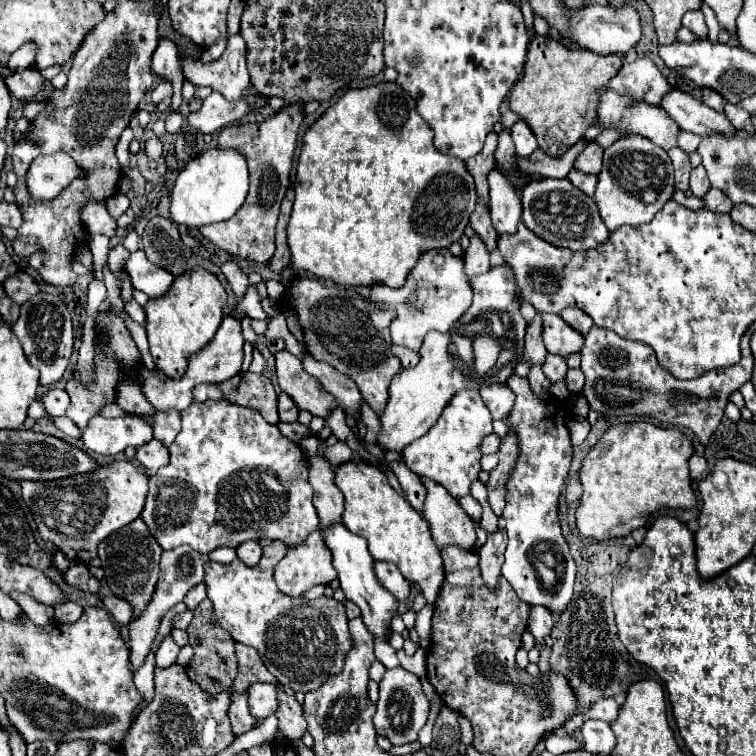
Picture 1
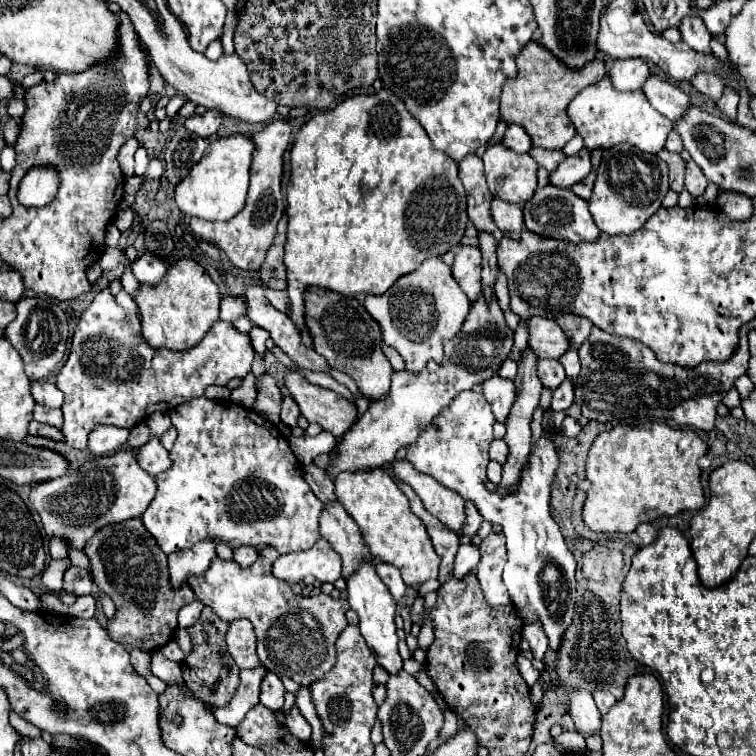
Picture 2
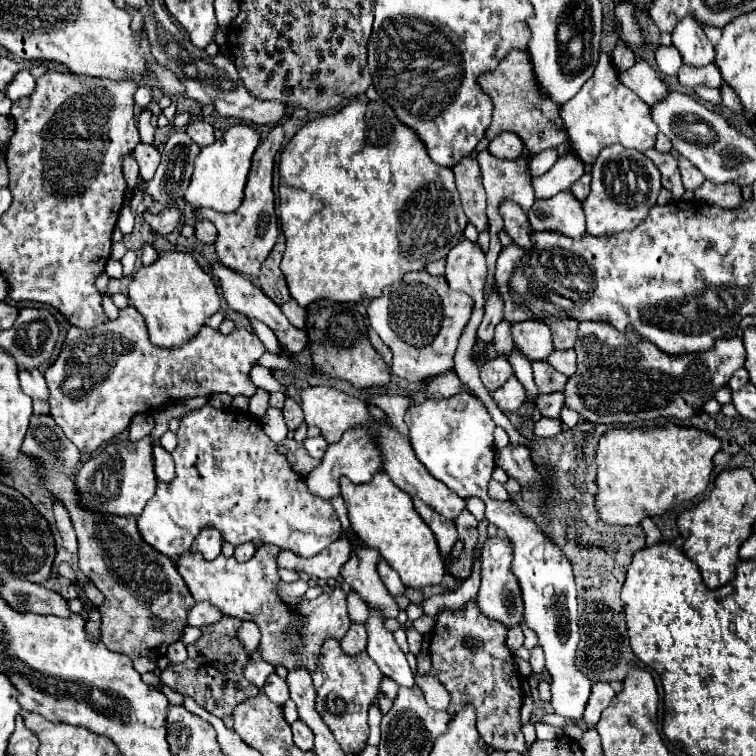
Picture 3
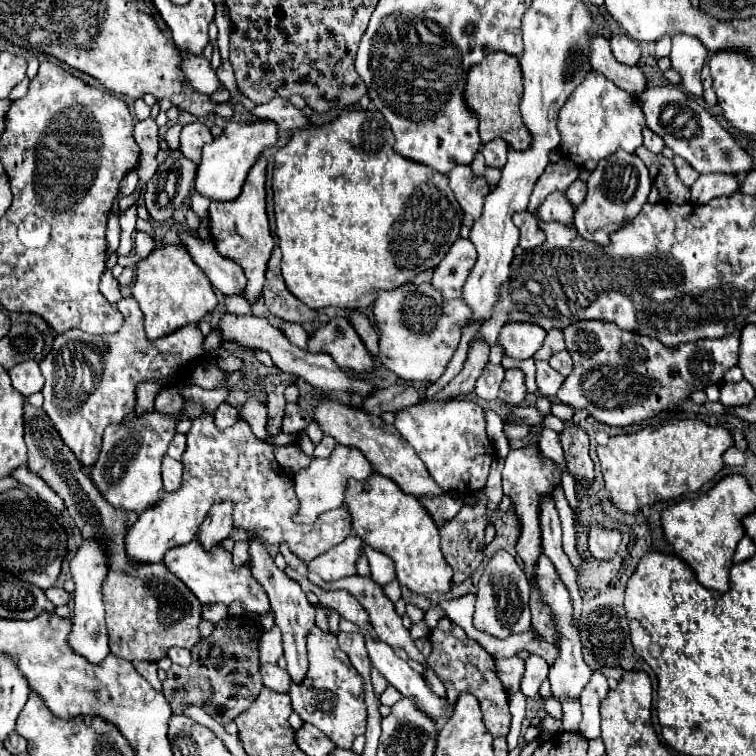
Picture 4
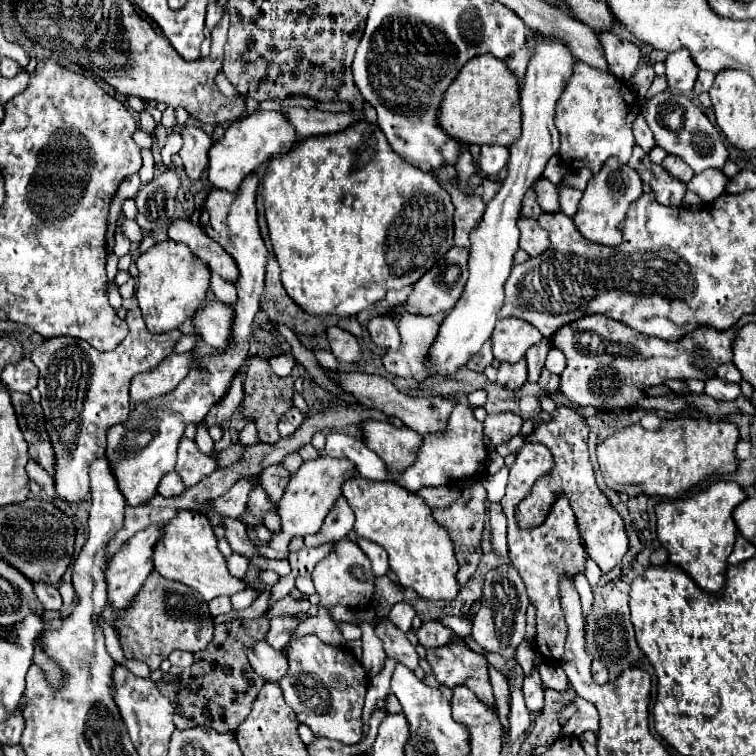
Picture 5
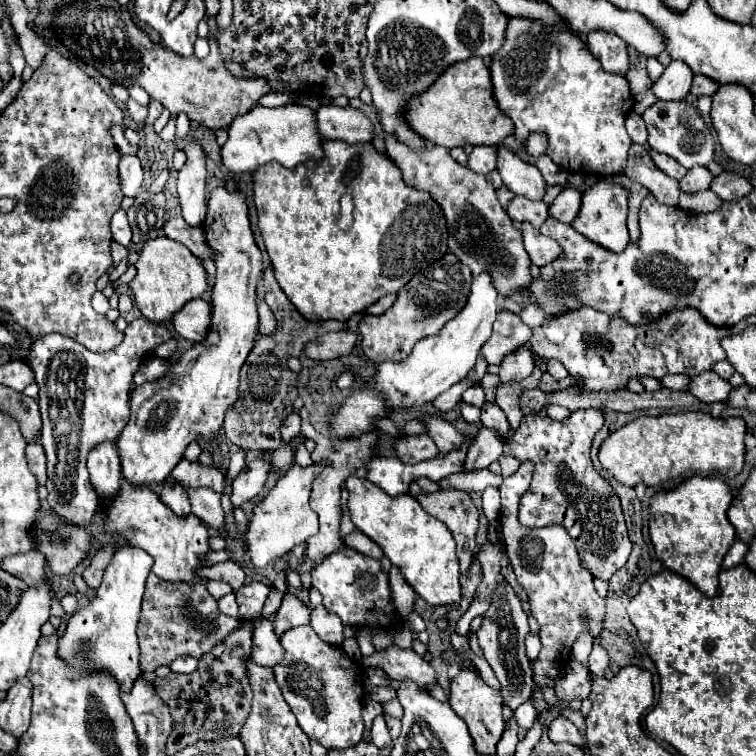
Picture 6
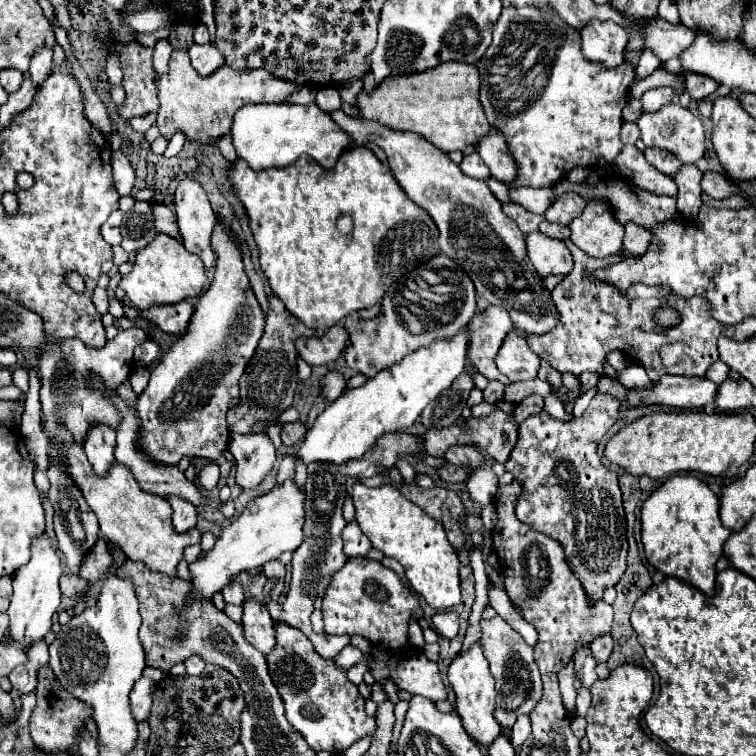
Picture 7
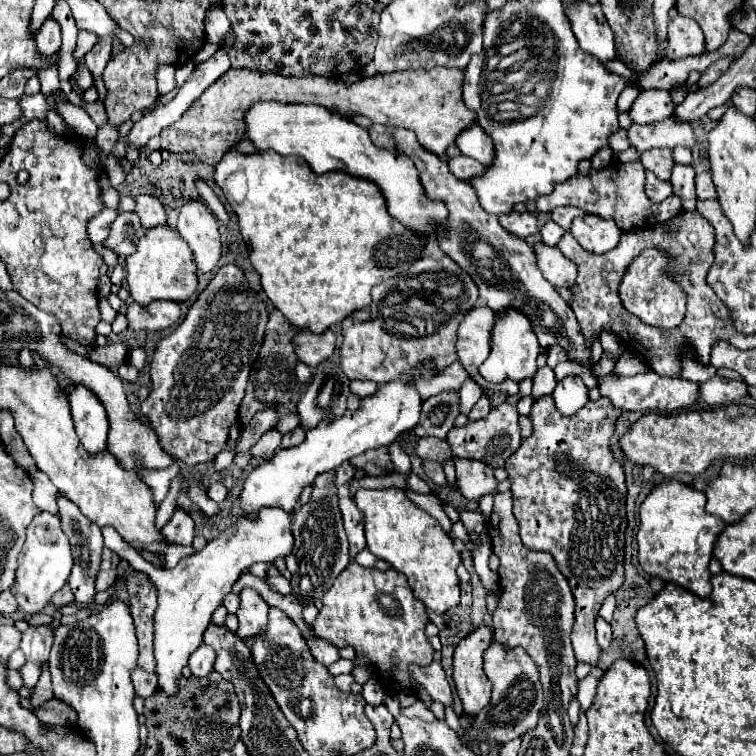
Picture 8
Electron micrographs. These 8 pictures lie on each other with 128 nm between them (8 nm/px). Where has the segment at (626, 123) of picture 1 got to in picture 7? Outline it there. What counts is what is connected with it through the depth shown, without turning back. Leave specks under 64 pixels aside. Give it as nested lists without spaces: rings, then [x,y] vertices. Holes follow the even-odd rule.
[[[504,8],[494,28],[494,38],[478,62],[480,70],[480,102],[486,118],[506,138],[510,152],[518,164],[518,178],[512,184],[548,188],[562,180],[576,166],[596,166],[600,158],[608,164],[622,152],[620,140],[622,110],[628,102],[628,86],[634,78],[634,68],[622,64],[620,68],[604,68],[590,62],[580,52],[580,32],[568,26],[556,12],[548,8]]]

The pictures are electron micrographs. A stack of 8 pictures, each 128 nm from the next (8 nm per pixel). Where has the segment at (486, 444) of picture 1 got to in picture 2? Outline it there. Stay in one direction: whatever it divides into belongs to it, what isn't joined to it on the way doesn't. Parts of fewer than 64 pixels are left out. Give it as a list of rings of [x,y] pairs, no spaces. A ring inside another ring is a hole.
[[[494,440],[494,442],[490,444],[490,458],[496,460],[496,462],[500,462],[500,464],[504,464],[506,456],[508,456],[508,446],[506,446],[506,442],[504,442],[504,440]]]

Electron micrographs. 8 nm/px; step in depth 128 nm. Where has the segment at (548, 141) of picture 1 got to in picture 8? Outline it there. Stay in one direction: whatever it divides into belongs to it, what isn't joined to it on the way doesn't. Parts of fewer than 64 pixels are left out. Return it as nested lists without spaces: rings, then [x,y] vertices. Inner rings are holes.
[[[230,68],[184,116],[164,128],[160,134],[162,148],[170,152],[192,152],[206,164],[218,164],[224,152],[228,152],[238,138],[244,136],[242,116],[250,104],[258,100],[274,102],[306,102],[320,104],[324,108],[334,108],[340,114],[368,116],[378,124],[392,124],[410,128],[416,132],[418,142],[434,152],[444,156],[448,146],[456,142],[456,136],[478,122],[478,116],[462,100],[464,72],[460,68],[432,68],[432,70],[404,70],[392,74],[376,74],[356,82],[354,86],[344,86],[340,78],[326,76],[280,76],[274,72],[252,72],[250,68]]]

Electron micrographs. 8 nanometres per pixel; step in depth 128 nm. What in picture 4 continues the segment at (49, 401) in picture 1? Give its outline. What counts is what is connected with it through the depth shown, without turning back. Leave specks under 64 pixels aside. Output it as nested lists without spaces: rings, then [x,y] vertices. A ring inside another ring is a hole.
[[[34,360],[16,364],[12,370],[8,370],[8,374],[12,378],[12,386],[24,396],[42,392],[42,388],[44,388],[44,376],[38,368],[38,362],[34,362]]]

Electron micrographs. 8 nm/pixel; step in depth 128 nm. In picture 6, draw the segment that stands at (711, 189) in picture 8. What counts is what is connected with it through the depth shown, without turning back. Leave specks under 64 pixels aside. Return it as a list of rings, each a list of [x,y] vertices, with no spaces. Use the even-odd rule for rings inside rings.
[[[722,172],[722,174],[716,176],[714,182],[712,182],[712,190],[714,190],[722,200],[738,200],[738,198],[750,194],[752,188],[754,188],[754,186],[752,186],[744,176],[736,174],[736,172]]]

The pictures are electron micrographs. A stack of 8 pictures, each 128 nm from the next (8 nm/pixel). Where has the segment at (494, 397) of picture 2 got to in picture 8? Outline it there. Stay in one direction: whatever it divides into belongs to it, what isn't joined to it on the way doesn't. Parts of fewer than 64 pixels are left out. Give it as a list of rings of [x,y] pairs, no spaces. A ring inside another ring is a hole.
[[[506,312],[504,316],[498,316],[494,332],[492,332],[492,350],[488,360],[480,366],[480,374],[490,382],[502,382],[506,378],[512,378],[516,382],[524,378],[532,378],[538,370],[536,358],[540,354],[538,338],[530,326],[530,320],[522,312]]]

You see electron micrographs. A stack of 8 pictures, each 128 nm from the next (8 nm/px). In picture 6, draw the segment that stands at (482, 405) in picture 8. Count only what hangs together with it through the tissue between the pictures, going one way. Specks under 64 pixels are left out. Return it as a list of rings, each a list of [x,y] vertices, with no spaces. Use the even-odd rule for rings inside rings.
[[[534,354],[534,372],[518,382],[518,384],[498,384],[500,388],[496,388],[496,404],[504,410],[504,414],[508,416],[508,422],[510,422],[510,428],[516,430],[522,422],[522,410],[520,410],[520,402],[518,402],[518,396],[528,390],[528,388],[536,388],[538,382],[540,382],[540,376],[542,376],[542,370],[540,370],[540,356]]]

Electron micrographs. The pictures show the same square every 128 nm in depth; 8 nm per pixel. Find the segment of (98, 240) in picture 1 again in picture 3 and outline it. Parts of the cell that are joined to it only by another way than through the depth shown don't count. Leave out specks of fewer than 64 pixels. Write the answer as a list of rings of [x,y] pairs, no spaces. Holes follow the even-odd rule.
[[[136,308],[120,310],[116,320],[106,320],[96,328],[78,328],[72,326],[64,340],[62,352],[58,360],[44,372],[48,388],[50,388],[50,408],[52,418],[64,430],[66,438],[82,452],[92,454],[104,442],[112,440],[120,432],[124,432],[134,414],[158,410],[170,402],[180,402],[194,396],[212,396],[216,392],[226,392],[230,396],[254,394],[254,384],[250,380],[250,368],[258,362],[258,358],[266,352],[264,344],[254,332],[234,330],[230,334],[222,334],[218,328],[204,326],[198,336],[184,344],[182,348],[158,348],[148,342],[148,332],[144,326],[144,318]]]

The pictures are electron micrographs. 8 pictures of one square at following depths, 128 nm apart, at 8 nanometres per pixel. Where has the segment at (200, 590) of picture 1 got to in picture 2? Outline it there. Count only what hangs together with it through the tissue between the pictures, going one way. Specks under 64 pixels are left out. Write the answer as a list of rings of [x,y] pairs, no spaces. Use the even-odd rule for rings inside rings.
[[[140,518],[120,524],[104,526],[86,544],[84,552],[92,562],[92,576],[98,588],[108,594],[116,604],[116,616],[108,622],[106,630],[112,640],[124,648],[140,648],[144,652],[164,646],[176,632],[176,614],[182,606],[192,604],[196,594],[190,586],[172,592],[168,584],[166,554],[160,550],[152,534],[144,528]]]

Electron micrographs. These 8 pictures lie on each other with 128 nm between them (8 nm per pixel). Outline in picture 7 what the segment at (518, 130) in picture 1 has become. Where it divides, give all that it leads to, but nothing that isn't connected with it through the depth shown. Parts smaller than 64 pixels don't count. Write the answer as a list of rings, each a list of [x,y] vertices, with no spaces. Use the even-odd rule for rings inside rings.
[[[472,152],[472,154],[464,156],[464,160],[460,162],[460,168],[462,168],[464,174],[468,174],[468,176],[472,176],[472,178],[480,178],[480,180],[484,180],[484,178],[490,176],[488,166],[480,160],[478,152]]]

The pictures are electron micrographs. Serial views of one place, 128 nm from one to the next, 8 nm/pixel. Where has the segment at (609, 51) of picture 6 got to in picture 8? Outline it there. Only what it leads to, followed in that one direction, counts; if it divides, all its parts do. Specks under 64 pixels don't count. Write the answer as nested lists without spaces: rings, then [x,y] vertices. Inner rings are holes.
[[[580,2],[578,6],[566,10],[566,14],[584,52],[596,56],[604,64],[616,58],[616,42],[600,4],[590,6],[588,2]]]

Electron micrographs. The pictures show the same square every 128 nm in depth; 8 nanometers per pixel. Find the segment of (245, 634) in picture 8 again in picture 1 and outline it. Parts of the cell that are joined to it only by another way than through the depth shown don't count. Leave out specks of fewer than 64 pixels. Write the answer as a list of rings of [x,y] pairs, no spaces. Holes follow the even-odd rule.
[[[252,684],[248,688],[248,706],[250,706],[250,714],[256,720],[268,718],[278,708],[276,688],[272,684]]]

